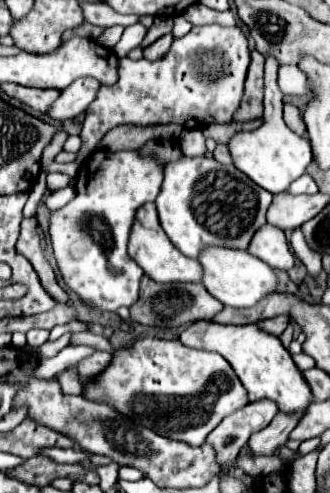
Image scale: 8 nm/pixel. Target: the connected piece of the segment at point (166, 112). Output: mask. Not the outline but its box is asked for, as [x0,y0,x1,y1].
[78,26,250,162]

